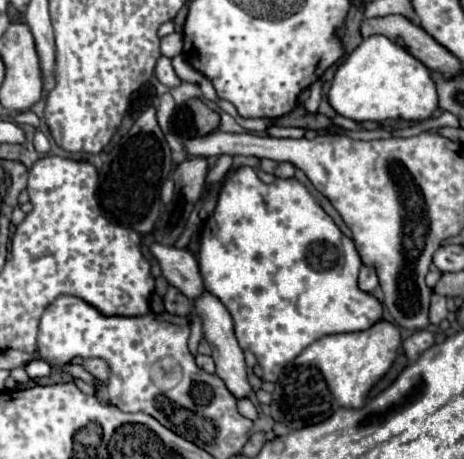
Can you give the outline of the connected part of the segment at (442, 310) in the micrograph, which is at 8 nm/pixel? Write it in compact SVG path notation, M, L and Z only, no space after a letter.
M436 293L432 295L432 303L430 303L430 323L438 325L442 319L446 319L446 297L438 297Z

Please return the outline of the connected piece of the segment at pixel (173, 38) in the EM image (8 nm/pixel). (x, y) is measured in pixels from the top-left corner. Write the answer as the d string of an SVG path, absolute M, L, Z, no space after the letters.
M172 33L172 35L166 35L162 39L162 55L164 57L176 57L182 53L182 35L180 33Z

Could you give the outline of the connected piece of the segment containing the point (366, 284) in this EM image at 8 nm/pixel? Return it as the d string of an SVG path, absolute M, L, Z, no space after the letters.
M362 265L358 285L360 285L362 291L372 293L372 291L378 287L378 275L376 275L376 269L374 269L374 267L368 267L368 265Z

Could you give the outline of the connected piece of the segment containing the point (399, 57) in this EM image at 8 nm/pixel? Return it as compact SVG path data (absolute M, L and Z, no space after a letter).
M372 35L364 39L344 59L332 79L328 97L336 113L354 121L424 121L438 107L438 93L432 71L386 35Z

